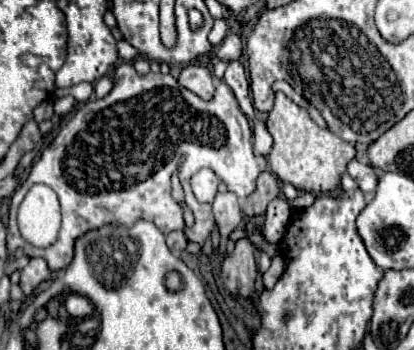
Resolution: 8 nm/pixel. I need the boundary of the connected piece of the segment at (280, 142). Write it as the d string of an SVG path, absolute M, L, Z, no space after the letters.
M283 92L275 94L275 106L267 118L267 130L273 136L273 148L267 156L271 172L281 182L289 182L301 192L323 194L335 190L339 186L339 176L345 174L349 160L355 158L355 148L349 142L319 128L309 118L307 110L297 106Z

